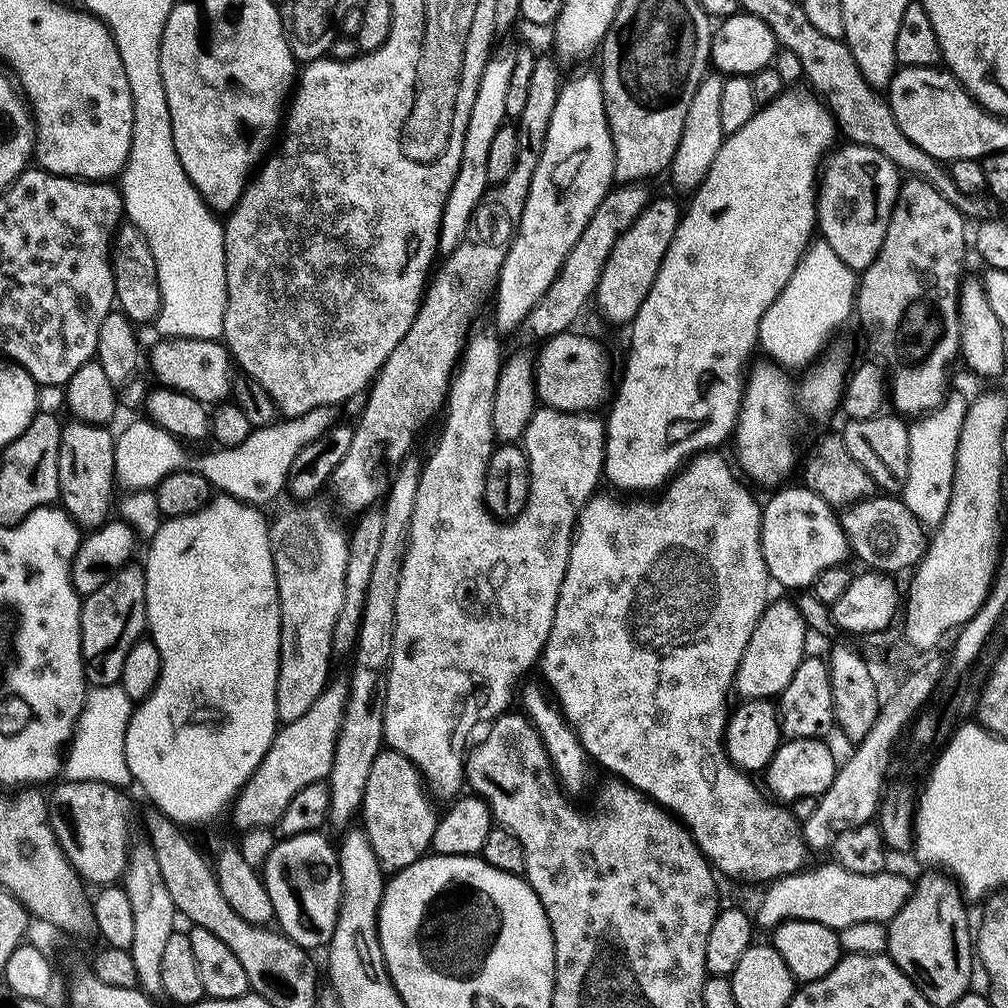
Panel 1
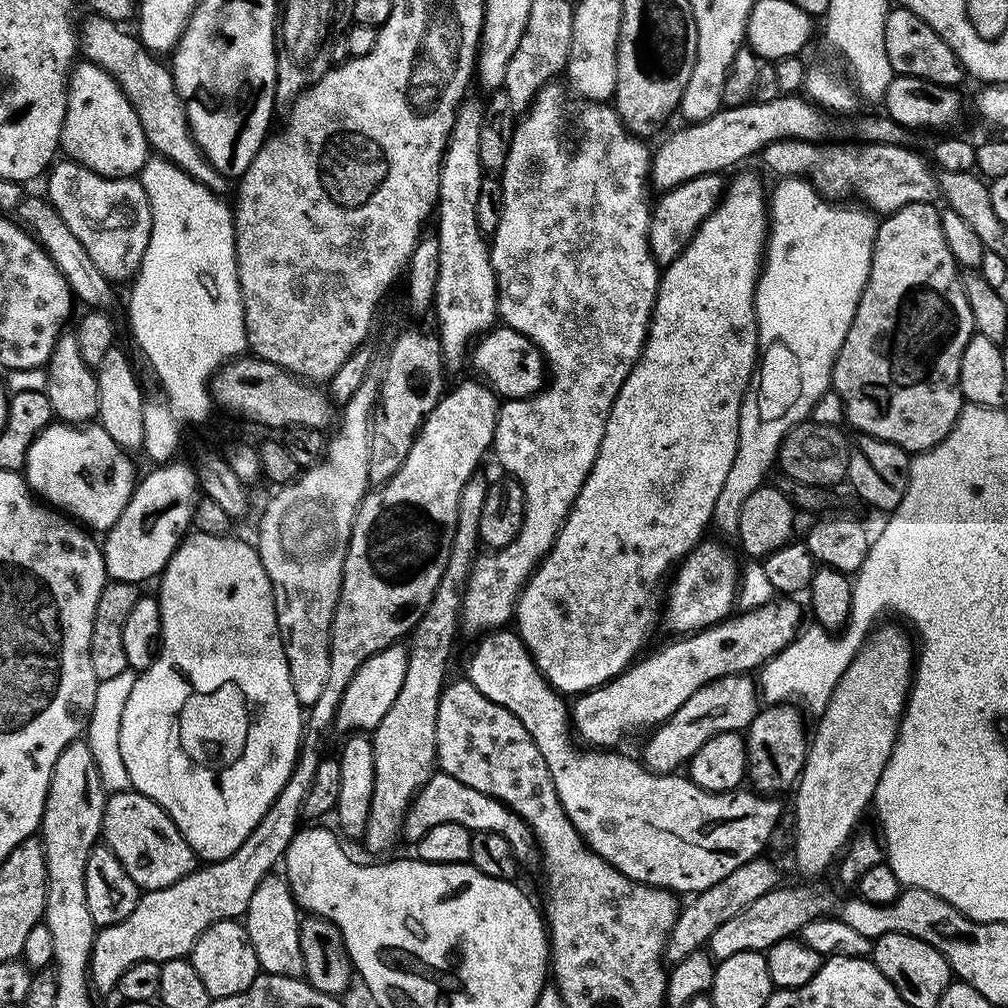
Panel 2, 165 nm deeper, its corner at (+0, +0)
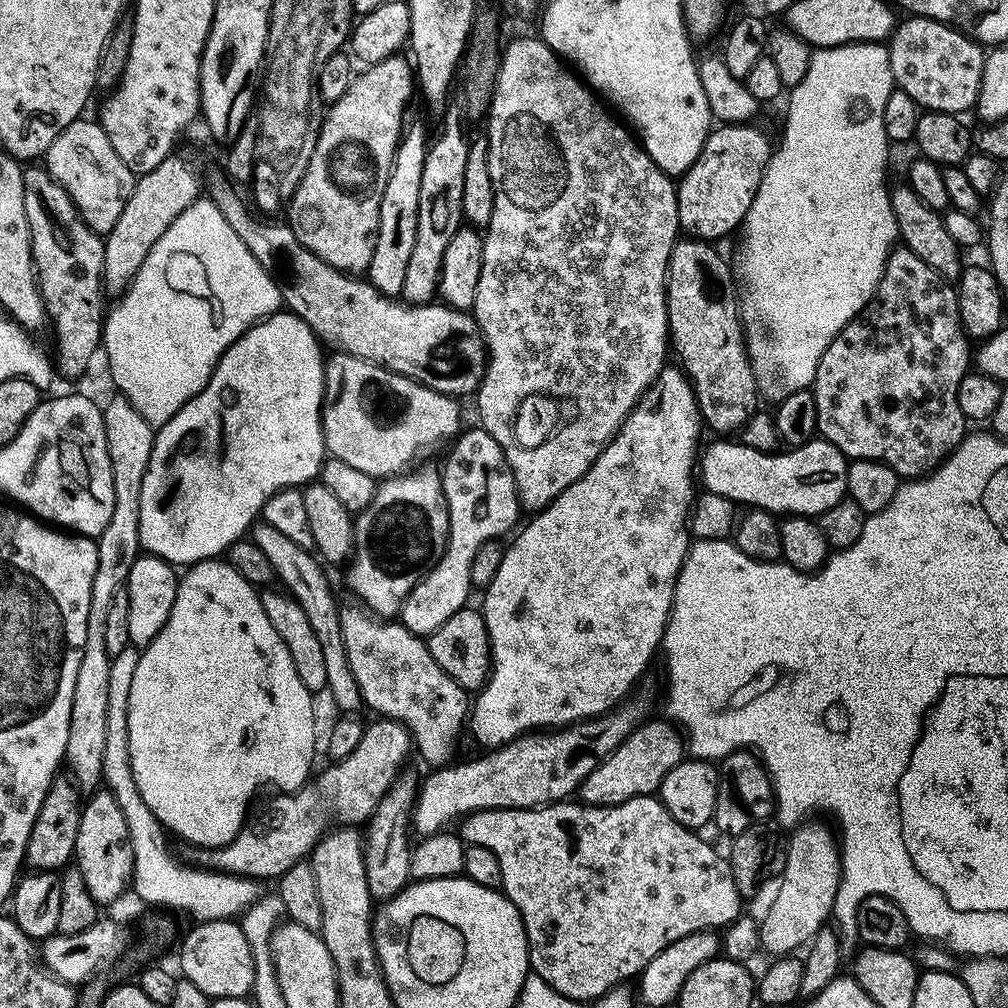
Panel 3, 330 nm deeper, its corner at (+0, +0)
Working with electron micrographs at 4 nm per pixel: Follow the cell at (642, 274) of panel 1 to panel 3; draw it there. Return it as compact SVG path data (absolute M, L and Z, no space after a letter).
M755 123L720 124L709 131L700 157L676 184L680 227L689 237L717 242L743 225L764 177L774 144Z

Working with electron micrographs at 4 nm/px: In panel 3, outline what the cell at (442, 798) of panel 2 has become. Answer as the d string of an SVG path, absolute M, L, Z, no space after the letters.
M655 795L635 796L621 804L585 804L583 802L546 804L542 808L499 808L472 812L458 824L458 835L465 845L476 845L492 851L500 863L502 891L514 907L520 911L524 933L528 935L528 967L542 982L546 982L558 994L571 1000L591 1002L611 988L621 987L628 979L639 977L644 967L666 946L686 938L686 934L723 930L742 915L742 897L734 886L732 871L727 859L720 856L691 828L683 828L664 809L663 802Z

